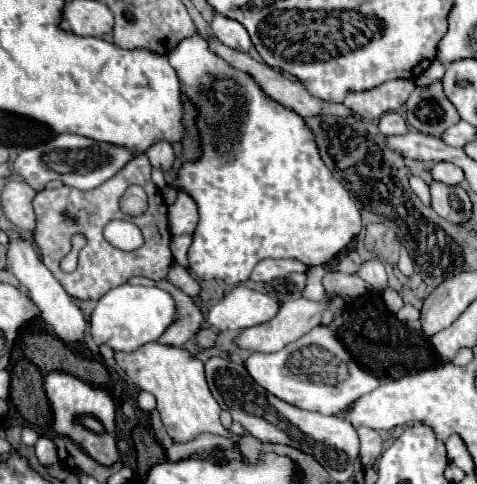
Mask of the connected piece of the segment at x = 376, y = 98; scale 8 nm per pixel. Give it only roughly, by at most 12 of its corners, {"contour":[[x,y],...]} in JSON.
{"contour":[[388,80],[350,92],[344,106],[378,120],[398,112],[414,80]]}

